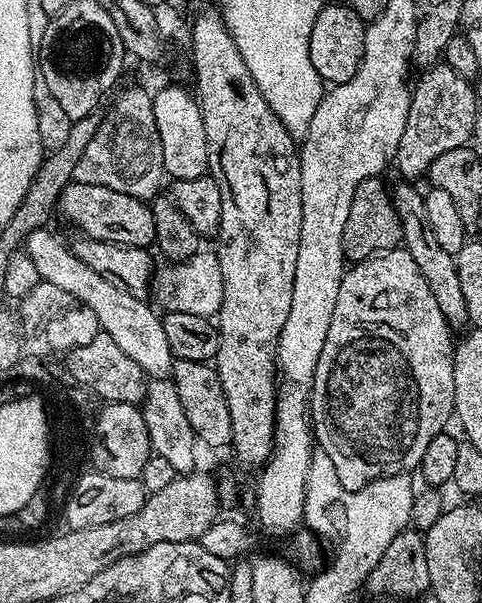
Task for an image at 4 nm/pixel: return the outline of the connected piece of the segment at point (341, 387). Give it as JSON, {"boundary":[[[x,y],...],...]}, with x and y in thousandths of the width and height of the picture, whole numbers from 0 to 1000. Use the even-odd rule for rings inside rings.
{"boundary":[[[834,411],[799,415],[793,421],[776,421],[753,434],[734,436],[714,453],[707,464],[707,484],[699,484],[699,511],[691,511],[691,531],[683,536],[683,557],[674,557],[674,577],[666,577],[666,590],[658,597],[658,617],[649,624],[645,645],[645,697],[649,726],[666,745],[668,758],[691,769],[691,783],[699,796],[720,813],[745,813],[784,793],[805,793],[817,786],[844,786],[867,774],[873,756],[882,756],[882,741],[898,723],[921,718],[927,698],[938,698],[944,685],[944,638],[940,637],[940,542],[915,524],[915,511],[907,511],[907,496],[890,471],[882,471],[882,458],[865,446],[857,425]]]}

